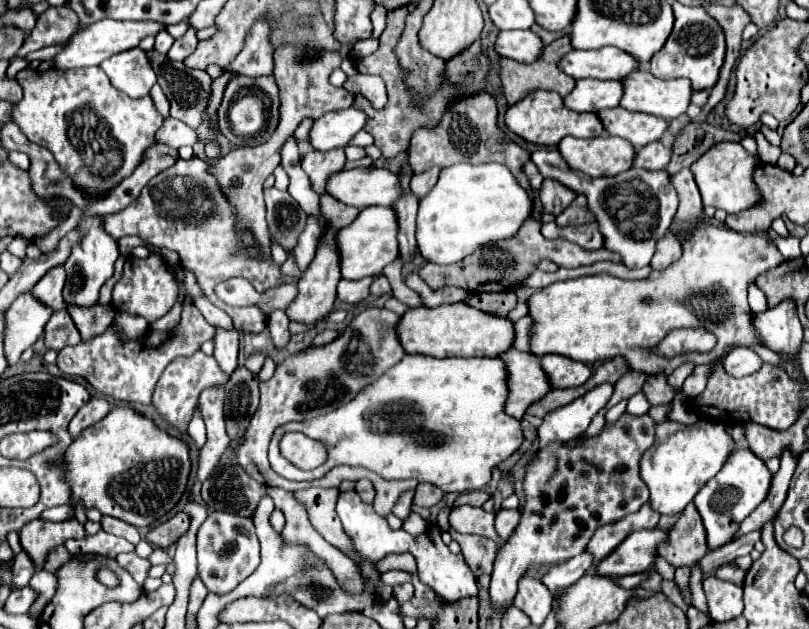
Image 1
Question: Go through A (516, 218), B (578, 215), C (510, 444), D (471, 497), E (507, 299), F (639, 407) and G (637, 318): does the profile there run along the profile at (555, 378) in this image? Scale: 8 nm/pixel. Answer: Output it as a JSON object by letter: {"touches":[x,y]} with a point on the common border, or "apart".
{"A":"apart","B":"apart","C":"apart","D":"apart","E":"apart","F":"apart","G":{"touches":[564,356]}}

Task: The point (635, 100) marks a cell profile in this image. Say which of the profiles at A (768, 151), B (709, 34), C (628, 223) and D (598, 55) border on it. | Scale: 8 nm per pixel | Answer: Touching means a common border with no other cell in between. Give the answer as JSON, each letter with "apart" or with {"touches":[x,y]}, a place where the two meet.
{"A":"apart","B":{"touches":[671,78]},"C":"apart","D":{"touches":[628,73]}}

